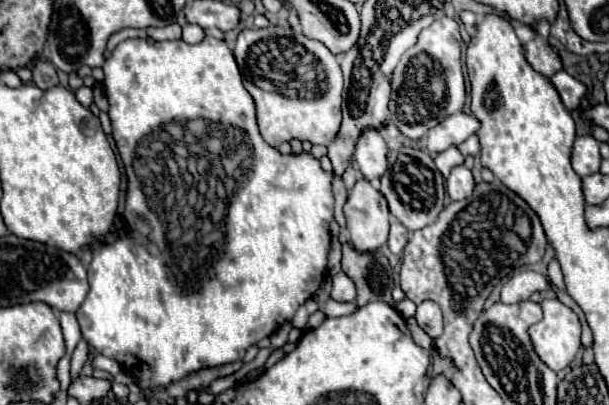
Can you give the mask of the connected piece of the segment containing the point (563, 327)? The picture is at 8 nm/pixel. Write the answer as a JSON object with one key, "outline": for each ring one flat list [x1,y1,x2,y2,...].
{"outline":[[557,298,543,300,541,308,543,308,543,320,529,328,529,336,531,336,533,348,539,354,539,358,551,370,561,372,573,362,573,358,577,356,577,352,581,348,581,322,579,322,579,316]]}

